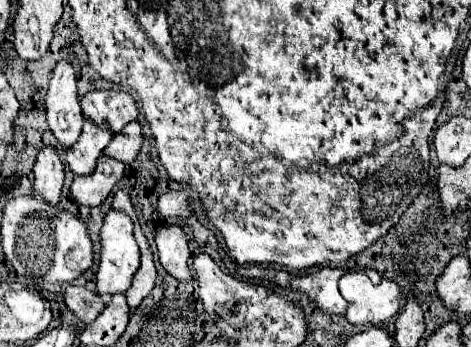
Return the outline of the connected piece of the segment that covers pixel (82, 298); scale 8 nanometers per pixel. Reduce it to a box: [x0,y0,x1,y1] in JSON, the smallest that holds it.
[65,287,105,325]

